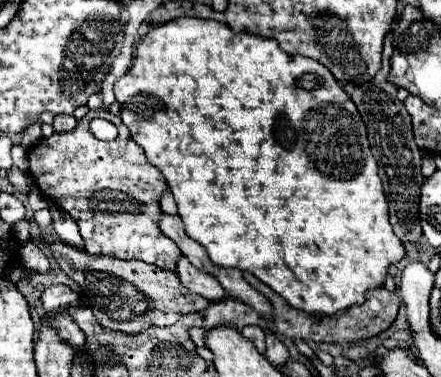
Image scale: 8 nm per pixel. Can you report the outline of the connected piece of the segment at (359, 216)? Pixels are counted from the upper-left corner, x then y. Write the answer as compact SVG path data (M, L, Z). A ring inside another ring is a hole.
M177 18L173 22L149 30L149 34L137 46L131 70L115 84L113 90L117 102L121 104L121 120L129 128L131 138L145 150L149 164L159 168L159 172L165 176L175 196L187 236L205 246L209 258L217 266L251 272L297 310L333 316L341 310L363 304L365 292L381 288L385 284L389 266L405 256L405 246L395 236L389 224L387 198L383 192L381 178L377 176L377 160L369 150L369 140L361 114L357 112L357 106L343 90L343 86L317 60L299 54L285 54L277 46L277 42L269 38L259 38L245 32L235 34L227 24L221 24L217 20Z

